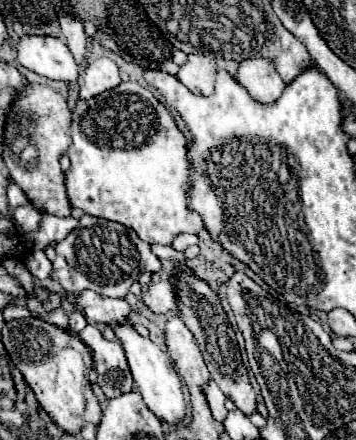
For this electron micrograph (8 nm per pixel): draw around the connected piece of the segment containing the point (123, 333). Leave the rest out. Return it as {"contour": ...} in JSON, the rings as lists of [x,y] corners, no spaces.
{"contour":[[[111,323],[109,327],[115,331],[117,341],[123,345],[125,357],[129,361],[129,367],[131,367],[131,373],[133,373],[133,379],[135,379],[135,387],[143,395],[145,405],[161,421],[175,423],[175,421],[183,419],[185,403],[183,403],[183,393],[181,393],[181,379],[173,369],[171,357],[165,351],[161,351],[149,337],[141,337],[131,323]]]}

